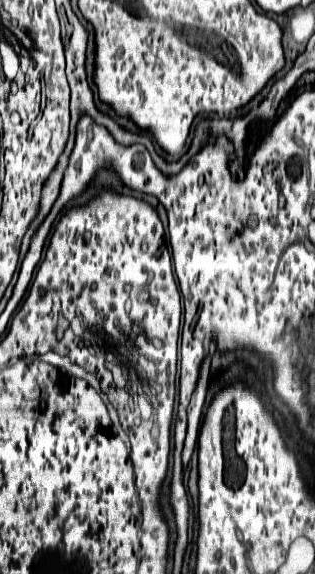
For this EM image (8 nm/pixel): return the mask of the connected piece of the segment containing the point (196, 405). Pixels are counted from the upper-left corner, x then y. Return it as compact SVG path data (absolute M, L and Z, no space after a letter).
M205 360L203 366L201 366L199 384L197 384L197 390L195 390L195 394L192 394L187 408L188 426L185 448L183 448L183 466L187 466L187 462L191 460L193 450L196 447L201 416L207 396L207 382L209 382L209 360Z

